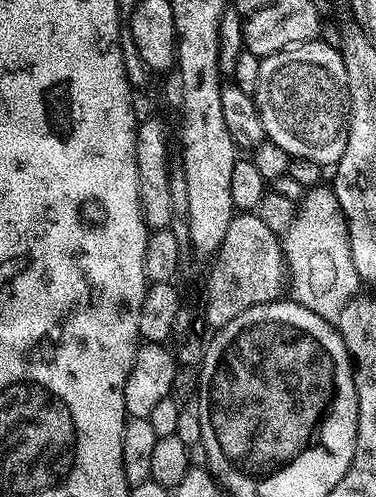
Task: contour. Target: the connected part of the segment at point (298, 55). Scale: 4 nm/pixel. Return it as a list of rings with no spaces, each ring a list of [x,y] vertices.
[[[323,39],[311,40],[309,44],[294,44],[273,56],[263,57],[254,99],[265,137],[271,143],[282,146],[289,157],[310,158],[310,162],[318,162],[322,166],[335,166],[342,158],[348,141],[348,83],[343,55],[324,43]]]

